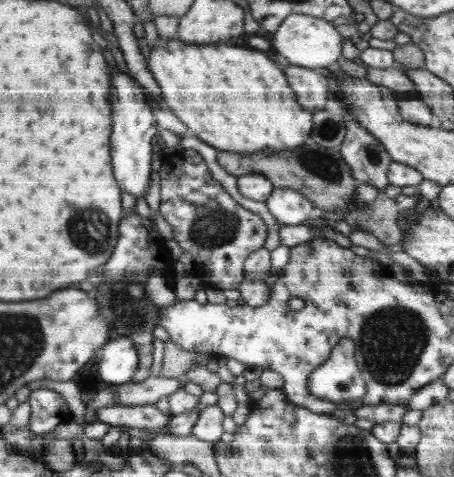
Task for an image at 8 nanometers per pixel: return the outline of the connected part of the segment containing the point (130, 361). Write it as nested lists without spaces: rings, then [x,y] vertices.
[[[115,337],[97,360],[97,371],[105,385],[127,384],[139,369],[140,356],[132,339]]]

